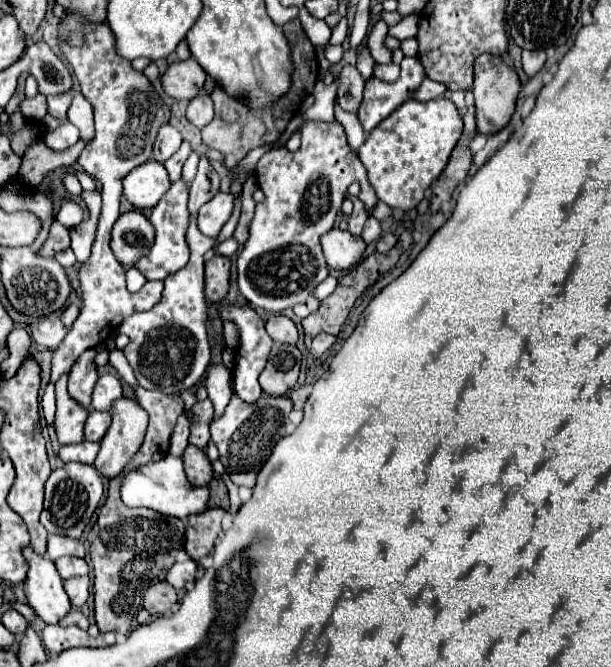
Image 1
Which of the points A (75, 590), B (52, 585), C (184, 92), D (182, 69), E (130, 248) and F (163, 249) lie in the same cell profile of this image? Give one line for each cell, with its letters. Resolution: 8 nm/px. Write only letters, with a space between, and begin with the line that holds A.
A
B
C D
E
F

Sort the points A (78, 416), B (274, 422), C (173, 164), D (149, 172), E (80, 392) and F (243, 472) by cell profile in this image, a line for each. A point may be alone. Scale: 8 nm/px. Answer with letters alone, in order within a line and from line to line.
A
B F
C
D
E

